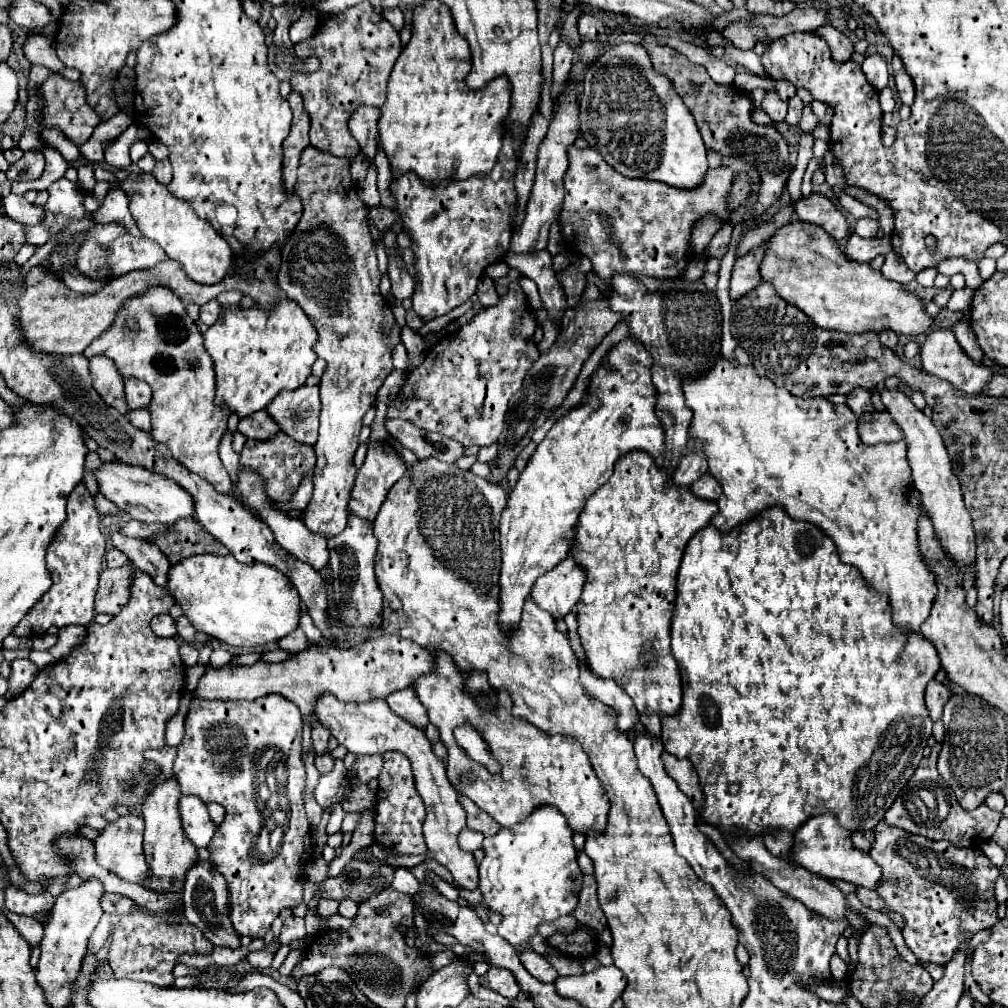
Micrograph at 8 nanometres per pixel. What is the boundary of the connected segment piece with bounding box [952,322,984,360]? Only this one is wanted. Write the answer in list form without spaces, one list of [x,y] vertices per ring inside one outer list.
[[[956,322],[952,330],[954,330],[954,334],[956,334],[958,344],[964,348],[964,352],[966,352],[970,358],[974,358],[974,360],[982,360],[982,358],[984,358],[984,352],[982,352],[982,348],[978,348],[976,336],[974,336],[974,332],[972,332],[972,328],[970,328],[968,322]]]

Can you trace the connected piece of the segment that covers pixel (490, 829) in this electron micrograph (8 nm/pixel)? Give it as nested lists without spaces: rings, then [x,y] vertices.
[[[458,796],[458,802],[460,802],[460,806],[466,810],[466,814],[468,814],[468,828],[470,828],[470,830],[478,830],[478,832],[482,832],[484,836],[494,836],[494,834],[502,828],[502,826],[496,824],[482,808],[478,808],[470,798]]]

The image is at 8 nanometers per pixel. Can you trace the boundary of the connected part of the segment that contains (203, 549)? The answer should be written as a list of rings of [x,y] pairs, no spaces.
[[[194,518],[178,520],[178,524],[172,524],[168,530],[146,538],[146,542],[156,544],[166,554],[170,564],[178,564],[180,560],[194,554],[228,554],[228,550],[220,542],[210,538],[210,534],[204,528],[200,528],[200,524]]]

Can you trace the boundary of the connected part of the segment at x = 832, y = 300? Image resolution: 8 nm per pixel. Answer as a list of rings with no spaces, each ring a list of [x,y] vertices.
[[[802,220],[782,226],[768,238],[760,276],[762,282],[770,282],[776,288],[778,296],[800,308],[814,324],[826,330],[860,334],[892,328],[896,334],[916,336],[930,330],[934,324],[918,296],[910,294],[898,282],[886,280],[882,272],[876,272],[870,264],[850,260],[832,236],[826,236],[816,224]]]

